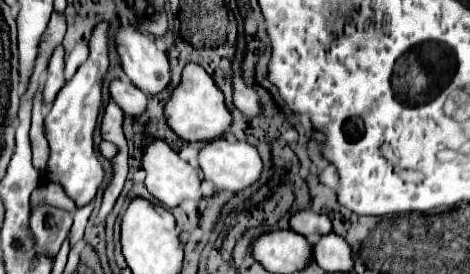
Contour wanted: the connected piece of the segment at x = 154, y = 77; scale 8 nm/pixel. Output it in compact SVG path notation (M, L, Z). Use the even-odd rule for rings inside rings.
M122 24L116 32L116 52L126 76L148 96L158 94L170 82L166 54L160 52L154 40L140 32L140 28Z

